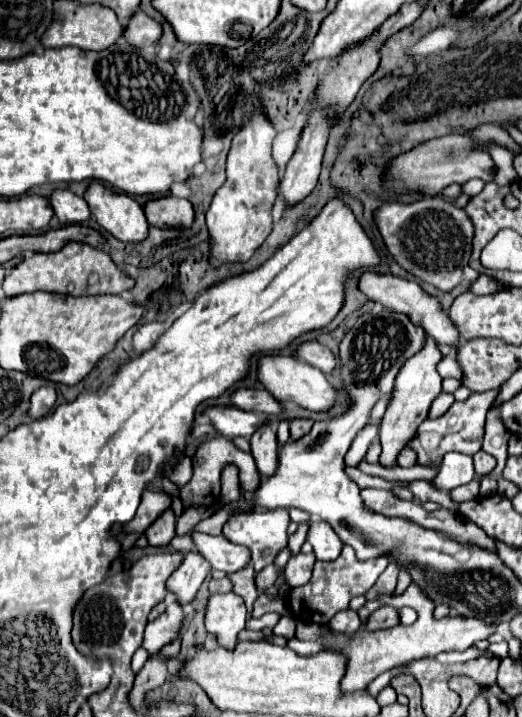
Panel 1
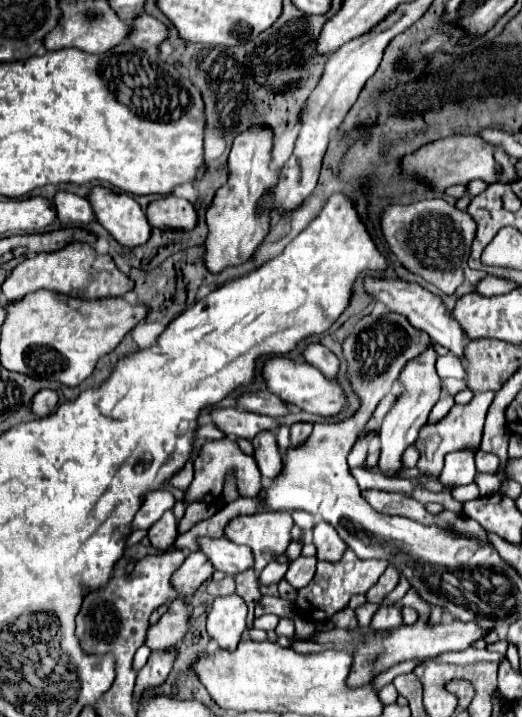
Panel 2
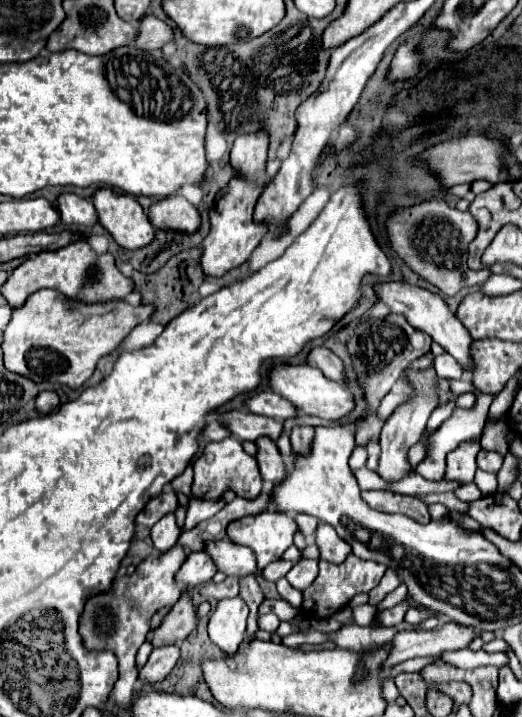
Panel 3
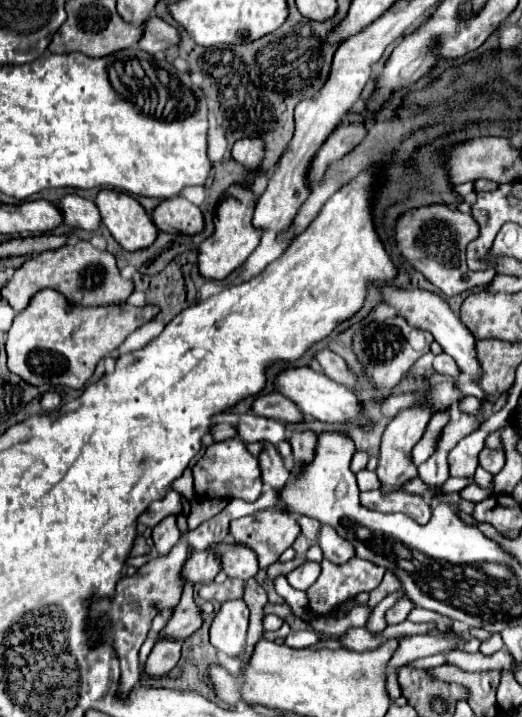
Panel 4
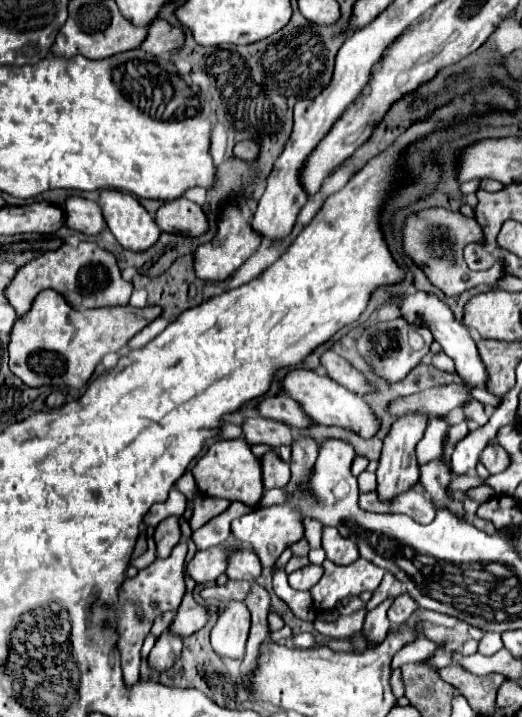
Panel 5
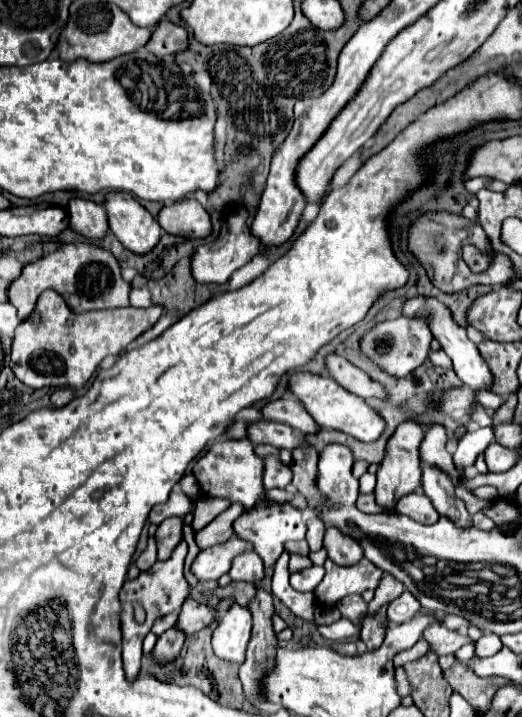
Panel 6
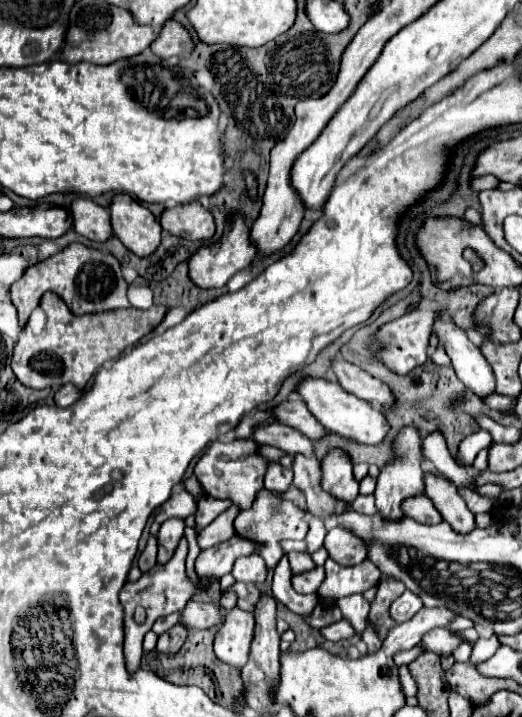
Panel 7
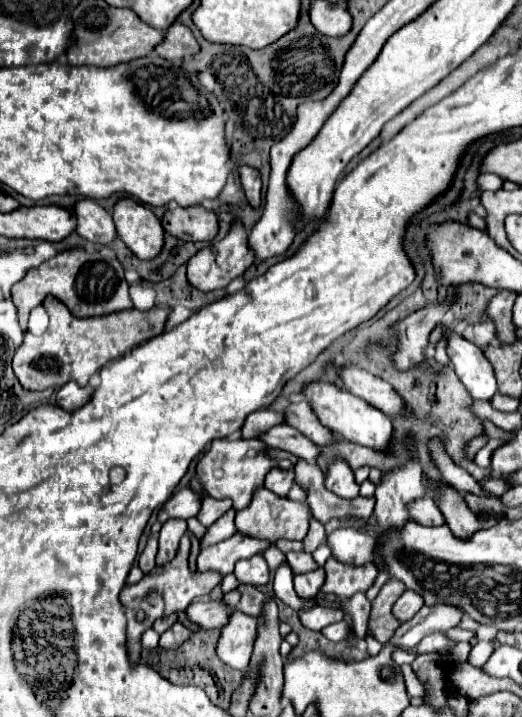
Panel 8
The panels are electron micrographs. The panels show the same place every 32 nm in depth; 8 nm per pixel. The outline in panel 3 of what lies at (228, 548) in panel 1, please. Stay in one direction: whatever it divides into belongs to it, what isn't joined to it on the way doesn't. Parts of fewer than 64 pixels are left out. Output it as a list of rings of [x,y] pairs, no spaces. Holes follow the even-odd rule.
[[[230,540],[208,542],[206,552],[216,560],[216,566],[226,576],[250,576],[256,572],[256,556],[248,546],[234,544]]]

